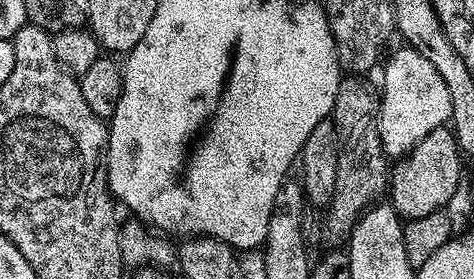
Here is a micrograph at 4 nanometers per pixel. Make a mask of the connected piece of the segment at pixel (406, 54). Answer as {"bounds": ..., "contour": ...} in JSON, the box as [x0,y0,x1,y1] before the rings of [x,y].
{"bounds":[379,45,451,157],"contour":[[[406,45],[400,46],[400,51],[395,51],[391,56],[386,56],[383,67],[383,91],[381,87],[381,98],[379,100],[379,136],[381,137],[381,145],[383,146],[383,154],[388,157],[402,157],[410,153],[415,146],[421,141],[423,137],[433,133],[433,129],[450,124],[451,121],[451,106],[449,105],[449,89],[445,89],[445,81],[441,81],[441,73],[437,73],[437,69],[433,69],[433,65],[429,65],[429,61],[425,61],[425,57],[421,57],[421,53],[417,53]]]}

